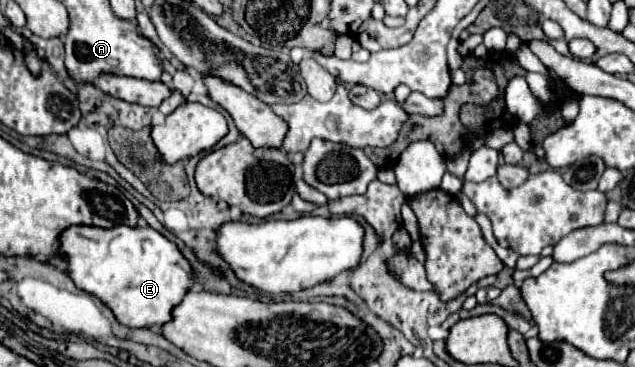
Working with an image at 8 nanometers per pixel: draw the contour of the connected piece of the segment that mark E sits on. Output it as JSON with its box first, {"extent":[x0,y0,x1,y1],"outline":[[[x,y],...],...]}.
{"extent":[59,226,193,328],"outline":[[[69,226],[59,234],[59,250],[61,258],[67,262],[67,274],[75,282],[77,288],[93,294],[105,306],[111,308],[117,322],[131,328],[145,326],[161,326],[171,320],[171,308],[177,306],[183,294],[193,286],[193,274],[189,262],[181,256],[177,246],[161,236],[157,230],[149,226],[113,226],[113,228],[97,228],[97,226]]]}

